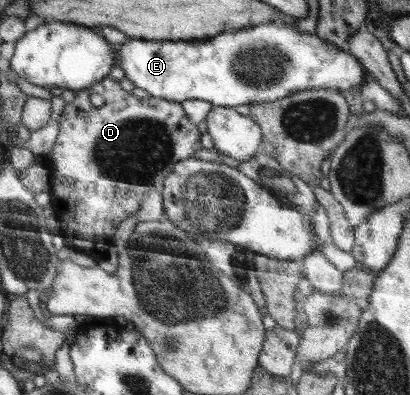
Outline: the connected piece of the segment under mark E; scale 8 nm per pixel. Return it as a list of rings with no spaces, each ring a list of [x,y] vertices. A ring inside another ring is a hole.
[[[268,22],[257,24],[252,27],[239,28],[235,31],[223,32],[216,35],[216,37],[206,38],[205,40],[198,39],[194,41],[154,41],[154,40],[142,40],[140,38],[131,39],[120,46],[112,46],[115,52],[115,67],[119,67],[125,75],[127,80],[130,80],[135,88],[145,90],[154,98],[162,98],[166,101],[175,101],[183,104],[185,101],[192,101],[193,99],[199,99],[200,101],[210,102],[214,107],[235,107],[238,105],[254,105],[256,103],[266,103],[279,101],[281,98],[295,93],[296,91],[308,90],[308,89],[335,89],[340,92],[342,90],[355,90],[359,89],[359,86],[363,84],[365,69],[357,62],[350,54],[340,51],[335,48],[335,44],[324,43],[316,37],[316,34],[304,33],[298,30],[296,27],[287,27],[284,23]]]

